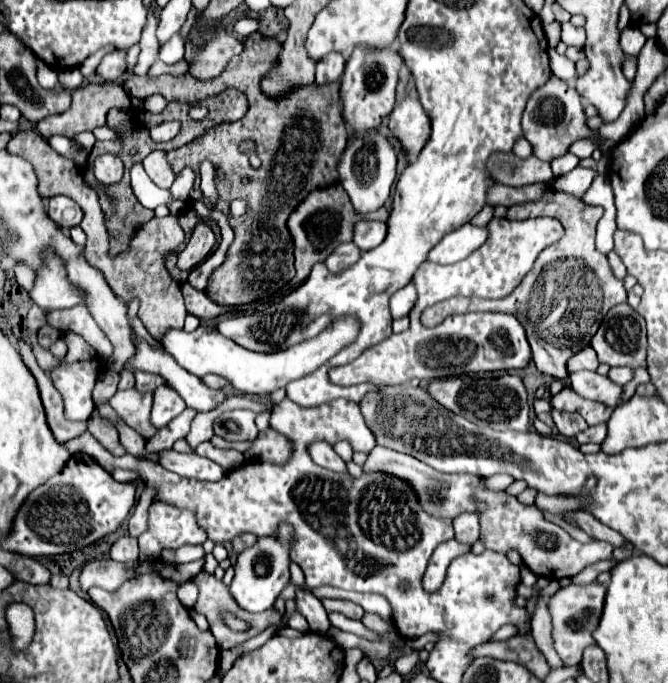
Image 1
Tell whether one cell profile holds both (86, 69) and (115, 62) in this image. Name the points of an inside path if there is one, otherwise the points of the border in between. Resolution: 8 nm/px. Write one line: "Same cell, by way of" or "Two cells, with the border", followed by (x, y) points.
Two cells, with the border (95, 77), (95, 71), (97, 70), (99, 63), (101, 63), (101, 61), (103, 60), (103, 57), (116, 49)

